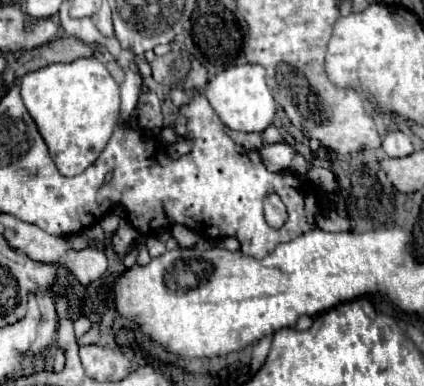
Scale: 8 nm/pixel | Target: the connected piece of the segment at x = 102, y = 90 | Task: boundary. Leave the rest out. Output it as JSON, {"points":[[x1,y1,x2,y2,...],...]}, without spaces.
{"points":[[97,57,51,63,21,79,21,97,63,175,79,175,105,149,119,117,119,85]]}

